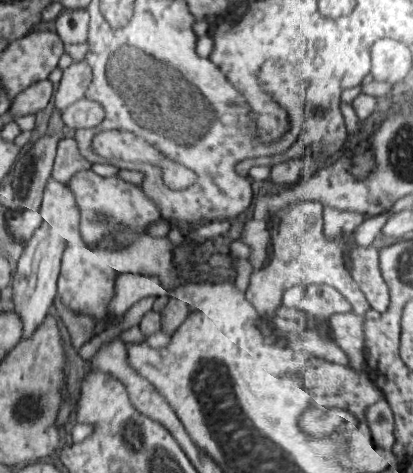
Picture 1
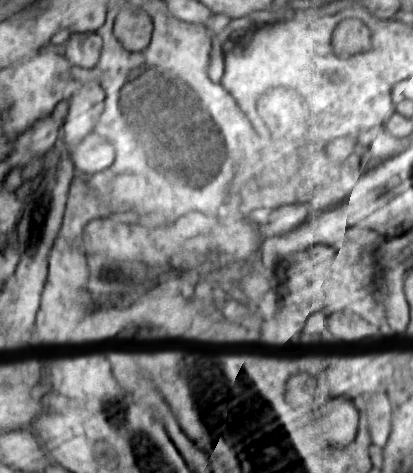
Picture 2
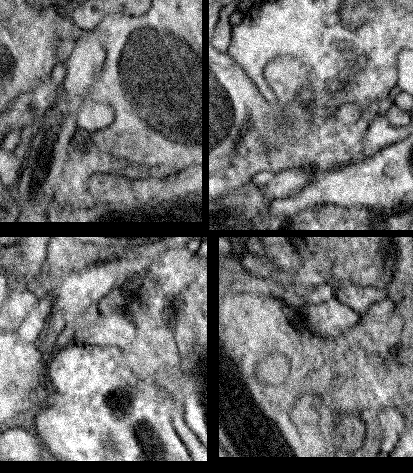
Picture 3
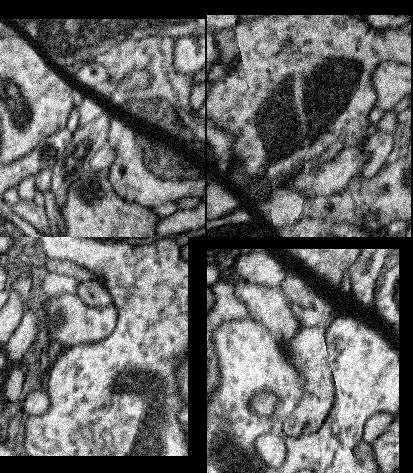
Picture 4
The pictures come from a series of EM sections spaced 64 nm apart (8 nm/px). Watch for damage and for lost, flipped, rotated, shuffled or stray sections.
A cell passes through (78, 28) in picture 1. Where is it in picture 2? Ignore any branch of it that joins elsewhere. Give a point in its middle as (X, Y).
(85, 51)

